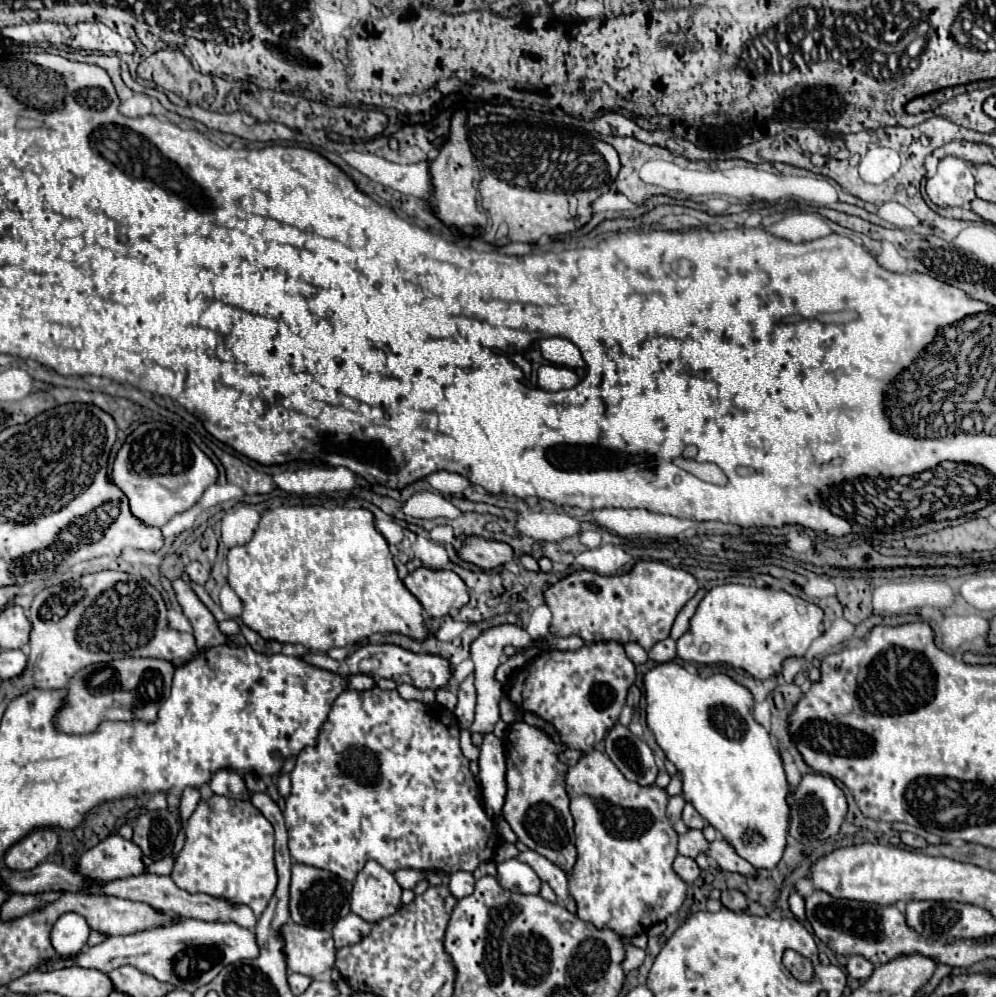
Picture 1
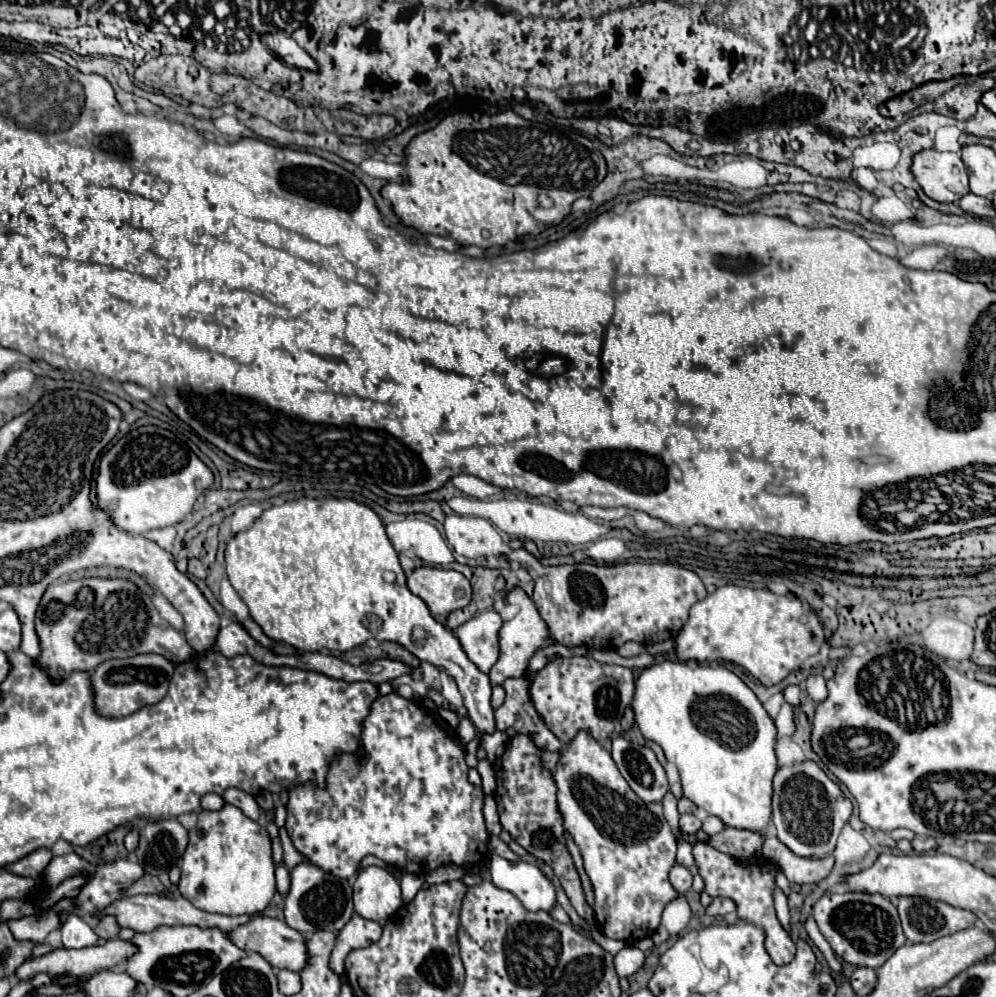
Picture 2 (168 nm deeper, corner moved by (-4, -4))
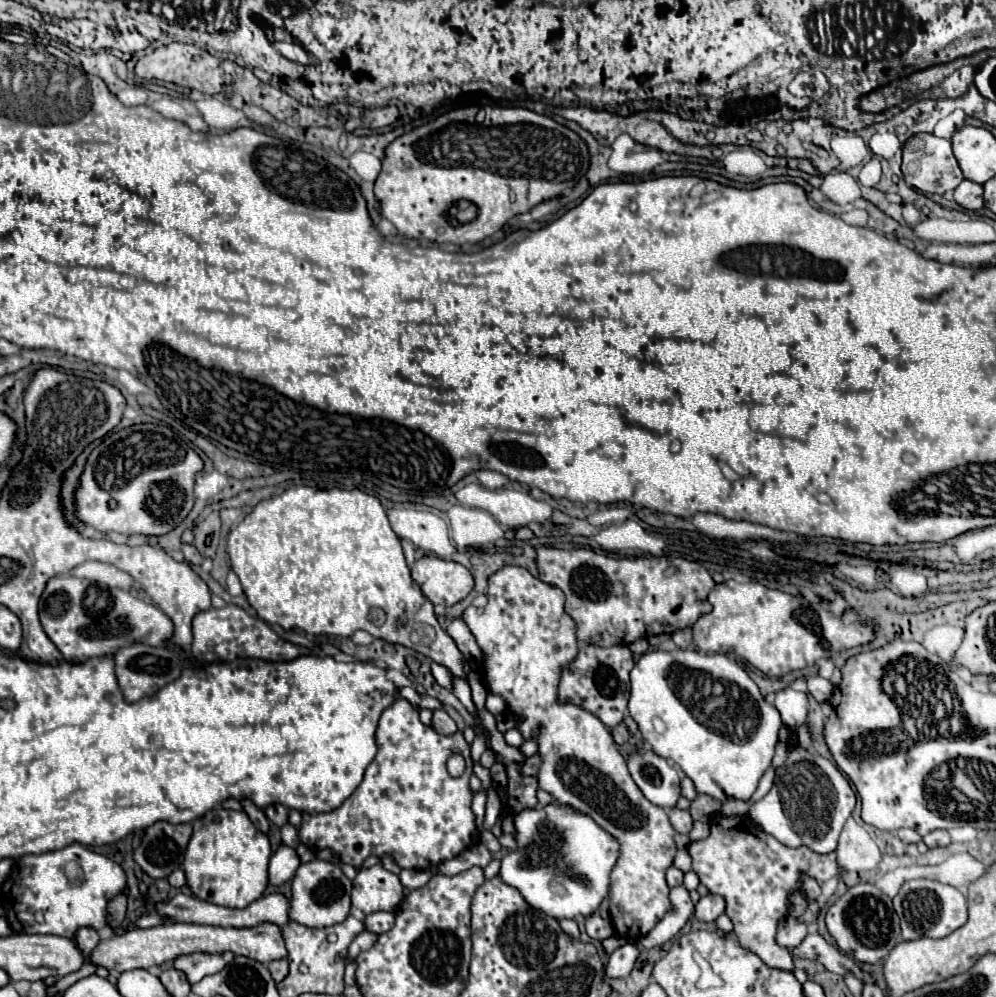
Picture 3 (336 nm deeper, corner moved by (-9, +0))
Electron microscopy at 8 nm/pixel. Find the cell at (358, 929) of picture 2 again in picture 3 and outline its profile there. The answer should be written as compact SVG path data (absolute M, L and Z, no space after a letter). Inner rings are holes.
M372 912L364 918L364 924L366 924L366 930L376 932L376 934L384 934L394 924L394 912Z

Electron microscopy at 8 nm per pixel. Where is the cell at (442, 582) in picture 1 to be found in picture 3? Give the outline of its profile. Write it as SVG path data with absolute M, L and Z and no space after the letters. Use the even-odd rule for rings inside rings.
M422 556L416 560L412 566L412 578L420 584L424 596L432 604L442 604L446 608L466 598L474 588L472 574L466 566L434 556Z

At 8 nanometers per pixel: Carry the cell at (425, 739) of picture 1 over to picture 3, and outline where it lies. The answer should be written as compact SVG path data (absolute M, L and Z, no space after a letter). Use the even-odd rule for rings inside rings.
M398 698L390 708L386 708L380 716L380 724L376 730L378 754L372 764L366 768L362 784L354 790L354 794L344 800L344 804L326 814L302 814L302 826L298 830L300 840L310 850L334 850L344 864L360 868L368 856L390 856L400 868L430 868L438 866L442 860L458 856L464 848L476 842L476 824L474 814L470 810L472 792L468 780L472 776L472 760L470 746L466 744L462 732L454 732L448 736L436 734L430 726L424 726L418 718L418 708L414 708L408 700ZM452 754L462 754L466 760L466 772L460 778L452 778L446 770L446 760Z

